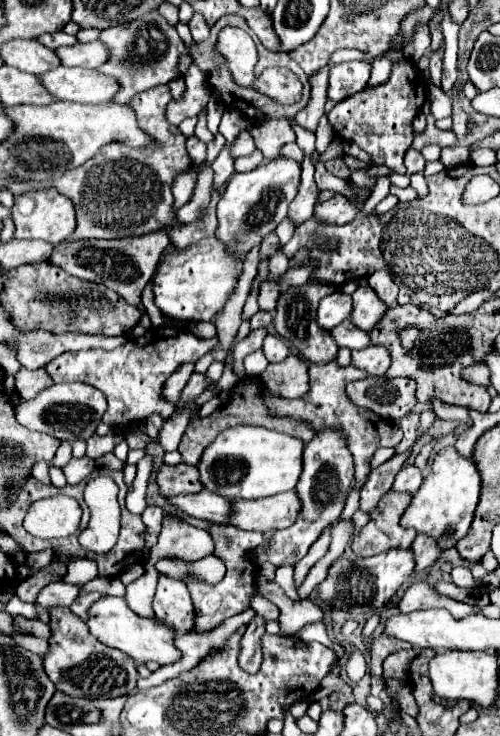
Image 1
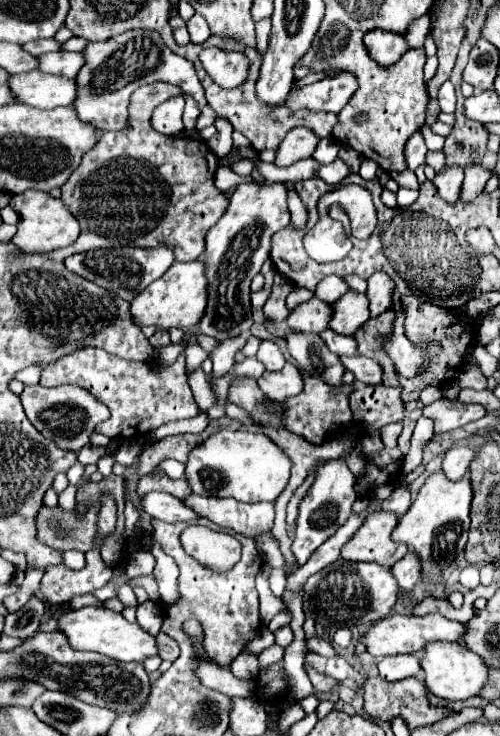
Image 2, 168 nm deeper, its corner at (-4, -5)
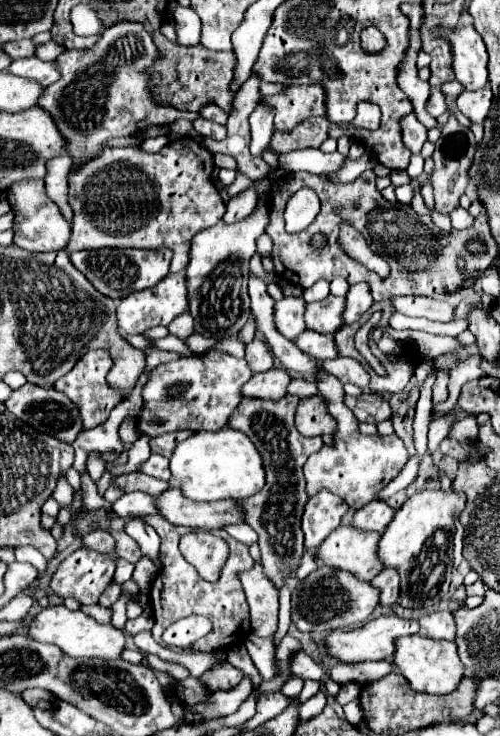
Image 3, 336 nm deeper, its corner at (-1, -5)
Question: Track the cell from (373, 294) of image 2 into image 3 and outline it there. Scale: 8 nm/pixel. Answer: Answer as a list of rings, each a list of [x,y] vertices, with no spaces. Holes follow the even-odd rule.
[[[367,283],[351,285],[351,289],[347,293],[347,307],[343,313],[345,323],[355,323],[371,305],[373,305],[371,287]]]

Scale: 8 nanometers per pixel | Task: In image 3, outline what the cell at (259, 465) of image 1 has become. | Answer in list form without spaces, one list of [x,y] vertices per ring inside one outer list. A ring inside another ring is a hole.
[[[229,425],[215,433],[197,431],[193,437],[181,441],[171,455],[169,469],[185,497],[193,501],[247,499],[265,487],[265,467],[257,447],[245,433],[235,431]]]

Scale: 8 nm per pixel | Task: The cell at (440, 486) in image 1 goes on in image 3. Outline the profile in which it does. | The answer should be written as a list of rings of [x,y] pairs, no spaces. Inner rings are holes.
[[[425,489],[409,497],[395,513],[379,541],[379,557],[385,567],[397,567],[401,575],[401,605],[409,609],[427,609],[441,601],[449,591],[453,569],[453,533],[455,519],[465,509],[465,495],[459,491]]]

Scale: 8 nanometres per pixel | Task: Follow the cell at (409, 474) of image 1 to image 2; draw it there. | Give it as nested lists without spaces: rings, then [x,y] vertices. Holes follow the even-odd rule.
[[[396,487],[396,489],[392,491],[392,495],[390,495],[388,499],[382,501],[380,509],[382,509],[382,511],[388,511],[388,513],[404,515],[404,513],[408,511],[410,503],[412,503],[412,499],[410,499],[410,491],[404,489],[404,487]]]

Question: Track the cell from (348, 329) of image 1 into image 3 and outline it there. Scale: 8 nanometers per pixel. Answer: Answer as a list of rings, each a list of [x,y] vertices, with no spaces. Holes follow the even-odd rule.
[[[303,331],[297,339],[295,345],[305,351],[307,355],[315,357],[315,359],[335,359],[337,357],[337,347],[333,343],[333,335],[325,335],[325,333],[317,333],[317,331]]]

